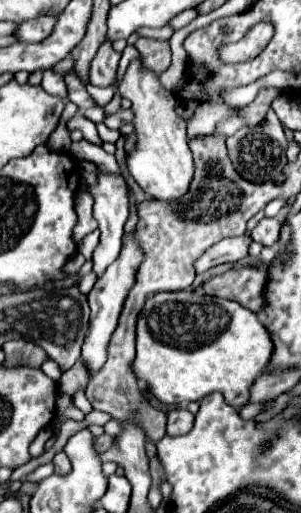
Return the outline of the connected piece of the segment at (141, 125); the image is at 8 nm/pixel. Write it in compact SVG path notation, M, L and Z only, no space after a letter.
M140 57L130 61L122 83L118 85L118 93L132 101L130 109L134 113L132 125L136 133L136 145L126 157L130 175L154 199L166 201L180 197L190 185L190 177L194 175L194 163L186 139L186 121L174 111L174 95L160 85L158 75L144 67Z

